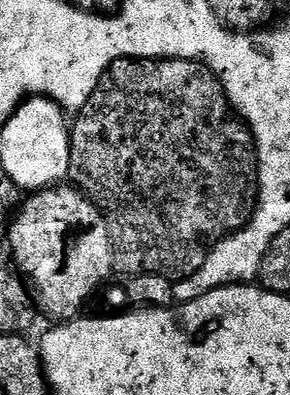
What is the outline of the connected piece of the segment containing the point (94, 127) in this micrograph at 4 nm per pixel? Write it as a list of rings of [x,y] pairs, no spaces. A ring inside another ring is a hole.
[[[115,60],[102,74],[86,106],[82,106],[80,111],[75,113],[74,123],[70,128],[70,139],[72,149],[68,180],[103,212],[104,219],[108,221],[108,232],[112,235],[112,266],[117,273],[121,272],[124,278],[142,274],[158,274],[173,282],[190,278],[200,269],[202,262],[206,262],[215,244],[225,236],[237,232],[239,228],[247,228],[248,221],[257,210],[260,163],[256,157],[256,141],[243,119],[234,115],[224,87],[220,85],[220,79],[198,60]]]

